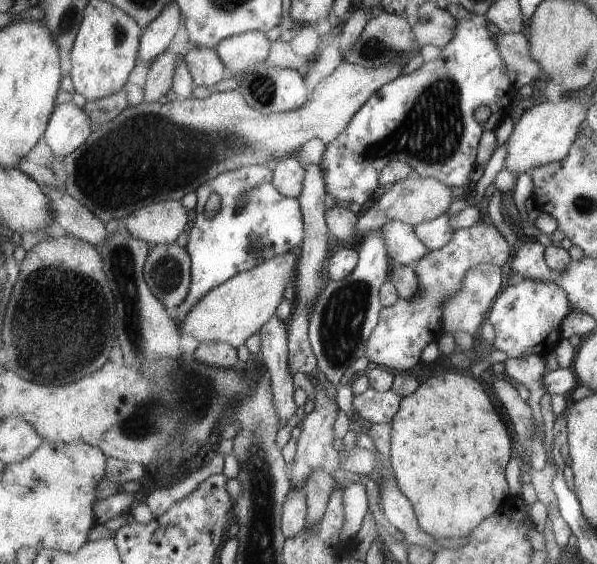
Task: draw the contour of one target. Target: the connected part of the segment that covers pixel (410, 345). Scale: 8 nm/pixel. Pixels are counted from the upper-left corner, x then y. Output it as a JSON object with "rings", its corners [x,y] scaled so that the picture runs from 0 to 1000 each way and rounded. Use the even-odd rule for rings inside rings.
{"rings":[[[804,390],[787,404],[765,408],[747,436],[717,445],[697,465],[704,518],[688,530],[670,528],[663,539],[637,551],[638,562],[616,603],[611,635],[662,661],[690,656],[707,640],[710,617],[742,590],[742,543],[771,514],[784,479],[811,466],[844,472],[851,461],[856,461],[854,433],[824,395]]]}

